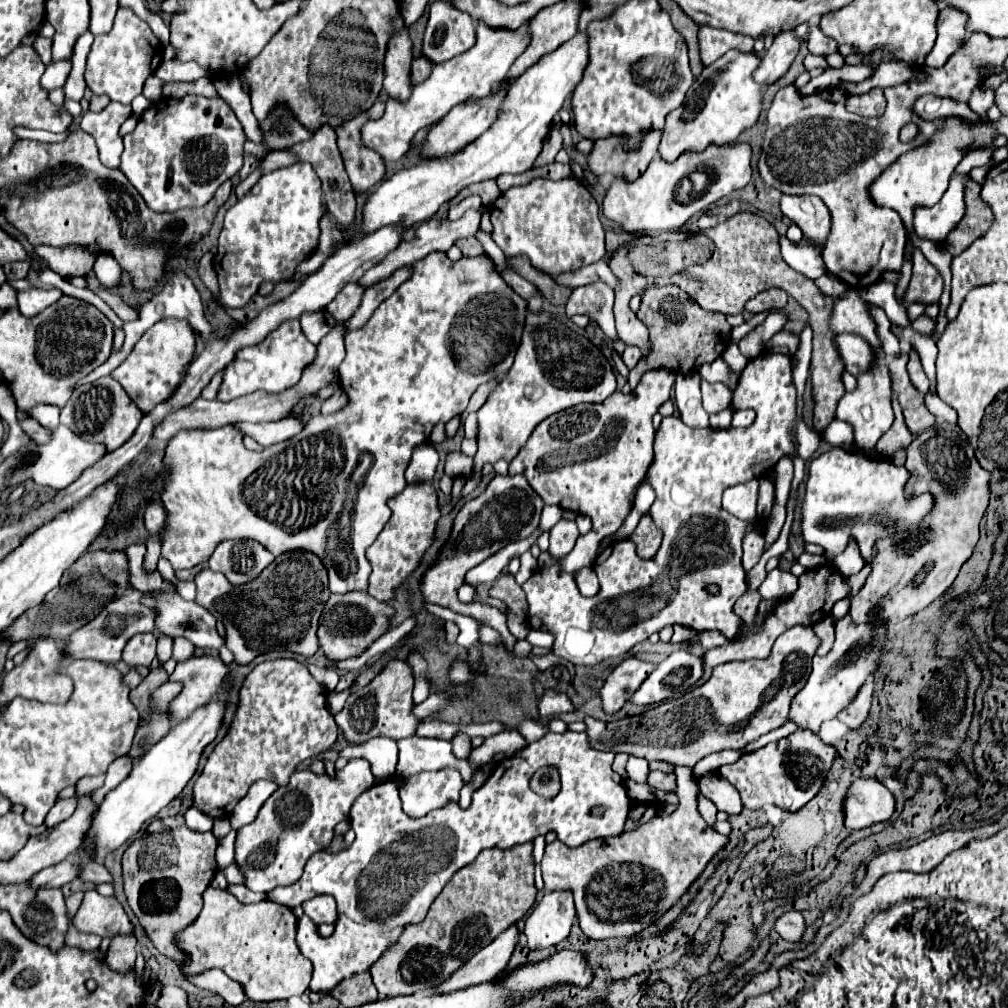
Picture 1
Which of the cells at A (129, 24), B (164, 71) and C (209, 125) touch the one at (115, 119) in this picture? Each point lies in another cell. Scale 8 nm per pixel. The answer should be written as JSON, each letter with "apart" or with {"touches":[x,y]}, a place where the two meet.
{"A":{"touches":[120,102]},"B":"apart","C":{"touches":[122,151]}}

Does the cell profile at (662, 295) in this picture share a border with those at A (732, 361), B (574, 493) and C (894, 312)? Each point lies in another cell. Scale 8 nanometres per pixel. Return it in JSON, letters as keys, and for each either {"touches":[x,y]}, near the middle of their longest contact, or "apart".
{"A":{"touches":[724,348]},"B":{"touches":[660,368]},"C":"apart"}

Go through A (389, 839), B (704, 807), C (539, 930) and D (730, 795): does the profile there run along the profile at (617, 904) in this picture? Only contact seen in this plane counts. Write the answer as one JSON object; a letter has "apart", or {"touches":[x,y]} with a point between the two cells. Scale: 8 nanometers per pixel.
{"A":{"touches":[587,841]},"B":{"touches":[700,813]},"C":{"touches":[570,893]},"D":{"touches":[699,787]}}

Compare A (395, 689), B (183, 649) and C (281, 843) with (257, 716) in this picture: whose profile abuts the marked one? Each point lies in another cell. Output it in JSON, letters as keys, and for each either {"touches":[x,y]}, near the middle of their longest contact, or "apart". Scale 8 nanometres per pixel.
{"A":{"touches":[336,723]},"B":"apart","C":{"touches":[290,777]}}

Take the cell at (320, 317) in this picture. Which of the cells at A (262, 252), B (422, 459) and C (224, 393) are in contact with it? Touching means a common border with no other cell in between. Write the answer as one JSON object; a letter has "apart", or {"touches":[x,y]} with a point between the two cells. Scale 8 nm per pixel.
{"A":"apart","B":"apart","C":{"touches":[304,334]}}

